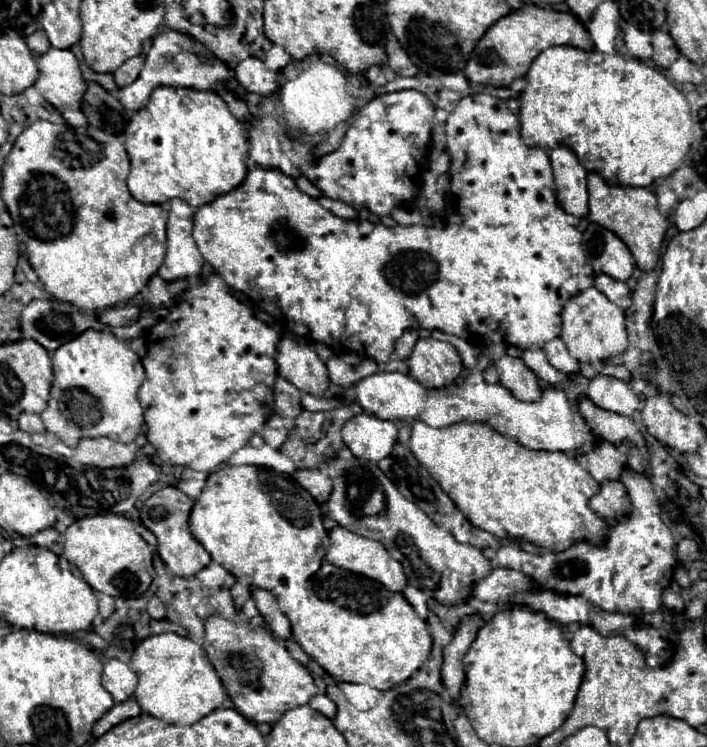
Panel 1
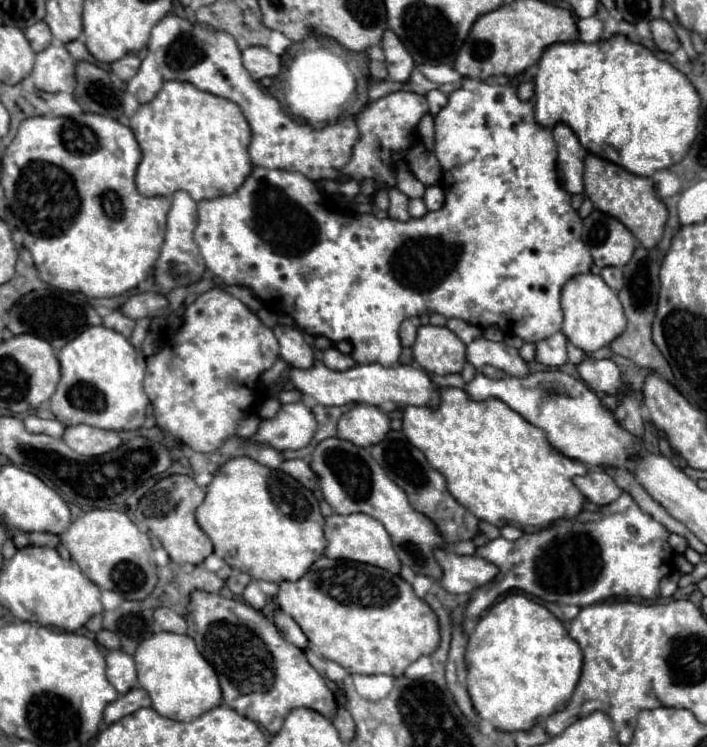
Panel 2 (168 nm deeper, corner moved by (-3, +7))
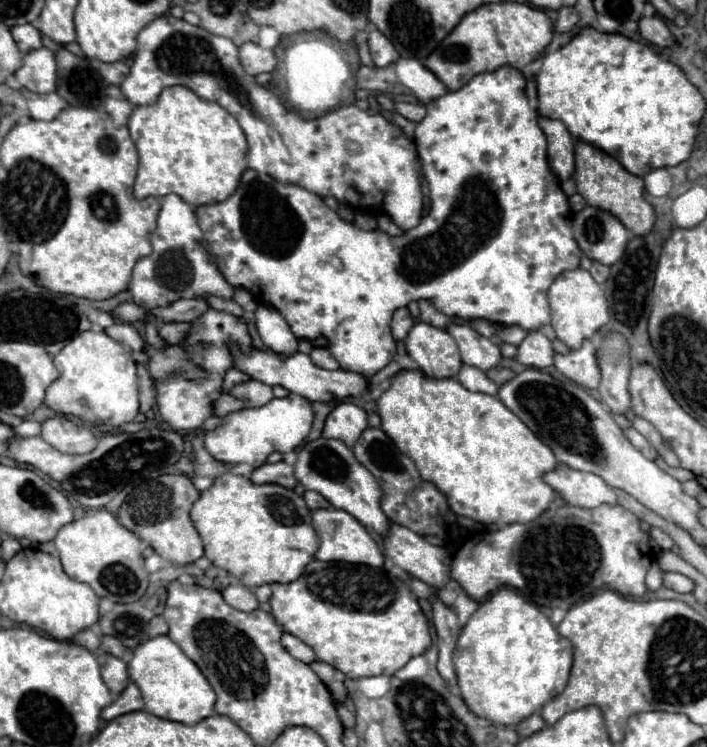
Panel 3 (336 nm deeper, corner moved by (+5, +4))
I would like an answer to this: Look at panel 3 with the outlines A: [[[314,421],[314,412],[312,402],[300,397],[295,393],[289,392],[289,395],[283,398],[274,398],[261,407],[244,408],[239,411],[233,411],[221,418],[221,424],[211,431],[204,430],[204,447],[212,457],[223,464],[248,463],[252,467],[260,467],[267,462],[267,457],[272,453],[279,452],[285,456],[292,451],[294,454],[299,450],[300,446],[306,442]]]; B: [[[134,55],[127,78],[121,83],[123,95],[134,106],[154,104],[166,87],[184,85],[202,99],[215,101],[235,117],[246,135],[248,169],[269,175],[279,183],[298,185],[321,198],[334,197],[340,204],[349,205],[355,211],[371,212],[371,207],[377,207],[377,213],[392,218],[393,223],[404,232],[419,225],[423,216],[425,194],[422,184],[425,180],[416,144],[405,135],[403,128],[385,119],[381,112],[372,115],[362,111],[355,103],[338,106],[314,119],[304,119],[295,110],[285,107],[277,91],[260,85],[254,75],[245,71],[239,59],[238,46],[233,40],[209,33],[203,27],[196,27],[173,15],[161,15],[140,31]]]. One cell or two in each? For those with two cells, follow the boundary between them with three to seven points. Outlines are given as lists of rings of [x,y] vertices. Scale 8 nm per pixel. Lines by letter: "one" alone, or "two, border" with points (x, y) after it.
A: one
B: one

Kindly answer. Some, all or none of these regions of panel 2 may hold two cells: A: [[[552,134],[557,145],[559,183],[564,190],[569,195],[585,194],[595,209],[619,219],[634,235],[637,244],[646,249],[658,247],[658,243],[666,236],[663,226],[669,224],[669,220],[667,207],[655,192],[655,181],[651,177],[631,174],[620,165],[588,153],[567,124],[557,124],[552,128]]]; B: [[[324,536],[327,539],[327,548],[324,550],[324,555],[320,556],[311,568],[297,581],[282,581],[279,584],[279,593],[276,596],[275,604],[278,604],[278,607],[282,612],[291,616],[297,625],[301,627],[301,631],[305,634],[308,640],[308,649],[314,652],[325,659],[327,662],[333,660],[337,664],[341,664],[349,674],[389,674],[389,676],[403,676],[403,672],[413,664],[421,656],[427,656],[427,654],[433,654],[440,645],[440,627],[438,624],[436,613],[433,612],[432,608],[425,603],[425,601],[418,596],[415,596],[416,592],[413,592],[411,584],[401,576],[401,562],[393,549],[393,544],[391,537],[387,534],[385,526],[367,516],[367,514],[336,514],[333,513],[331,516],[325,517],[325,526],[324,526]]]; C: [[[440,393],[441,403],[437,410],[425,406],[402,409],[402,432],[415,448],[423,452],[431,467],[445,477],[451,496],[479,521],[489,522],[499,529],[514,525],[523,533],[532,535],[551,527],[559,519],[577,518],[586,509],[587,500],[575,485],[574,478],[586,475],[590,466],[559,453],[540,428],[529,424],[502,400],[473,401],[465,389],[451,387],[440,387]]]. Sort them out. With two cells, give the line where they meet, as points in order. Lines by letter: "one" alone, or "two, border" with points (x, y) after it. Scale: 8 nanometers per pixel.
A: two, border (588, 153), (583, 163), (584, 193)
B: two, border (323, 555), (370, 563), (398, 575)
C: one

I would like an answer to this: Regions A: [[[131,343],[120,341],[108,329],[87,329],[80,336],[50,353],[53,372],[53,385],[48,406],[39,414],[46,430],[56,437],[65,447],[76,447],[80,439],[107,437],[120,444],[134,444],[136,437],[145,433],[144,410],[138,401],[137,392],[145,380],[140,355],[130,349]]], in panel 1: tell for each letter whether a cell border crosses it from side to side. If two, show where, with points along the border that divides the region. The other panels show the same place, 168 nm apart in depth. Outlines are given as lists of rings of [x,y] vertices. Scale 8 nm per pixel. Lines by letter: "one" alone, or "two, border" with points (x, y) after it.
A: one

